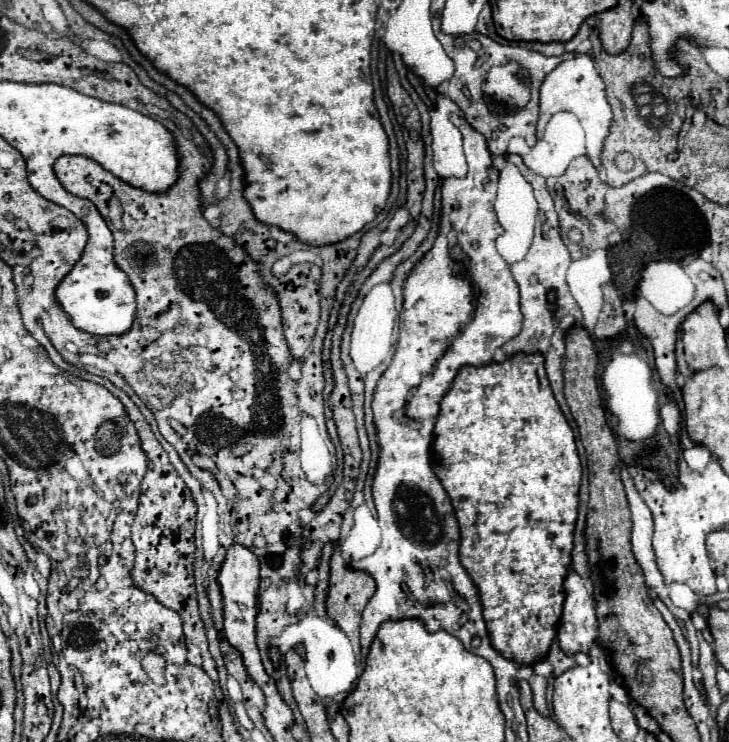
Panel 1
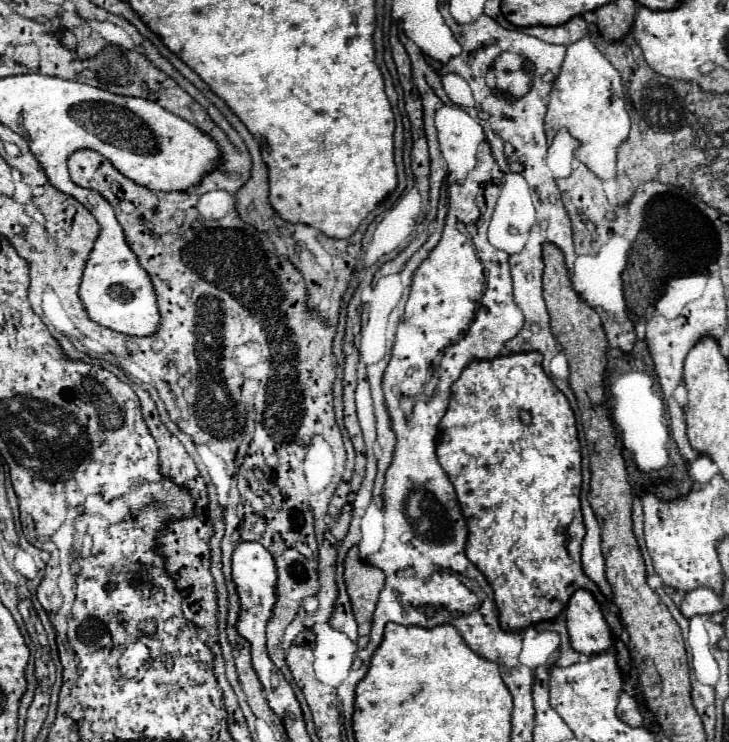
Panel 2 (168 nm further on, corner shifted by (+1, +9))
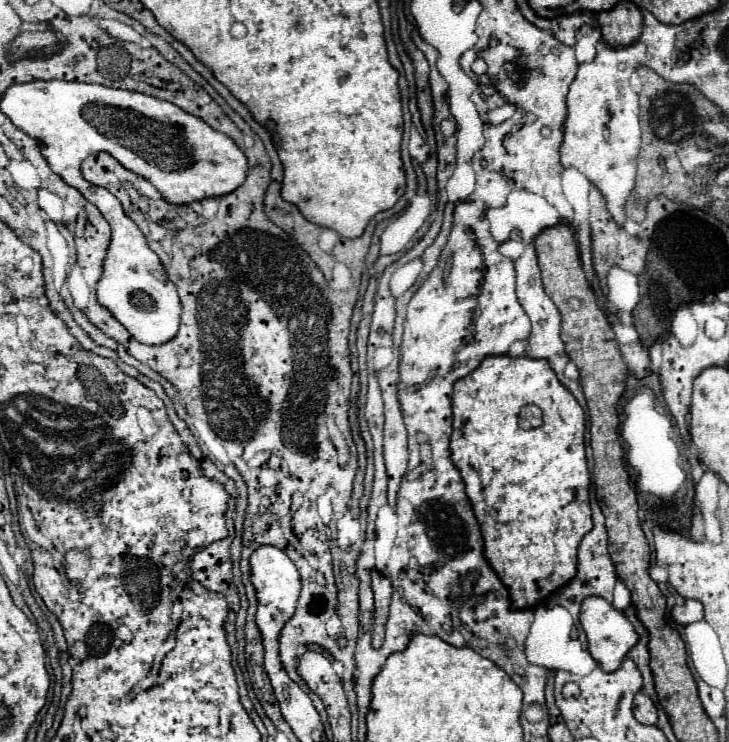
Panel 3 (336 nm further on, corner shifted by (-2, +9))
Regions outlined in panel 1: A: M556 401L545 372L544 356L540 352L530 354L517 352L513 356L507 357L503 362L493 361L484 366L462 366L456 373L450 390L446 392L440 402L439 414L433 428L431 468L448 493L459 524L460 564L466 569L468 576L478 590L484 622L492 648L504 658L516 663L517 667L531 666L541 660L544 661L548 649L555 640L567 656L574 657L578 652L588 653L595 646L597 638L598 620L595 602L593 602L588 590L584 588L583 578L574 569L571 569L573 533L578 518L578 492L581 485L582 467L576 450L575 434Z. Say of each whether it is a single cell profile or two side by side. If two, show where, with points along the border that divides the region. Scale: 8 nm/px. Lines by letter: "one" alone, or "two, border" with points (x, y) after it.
A: two, border (570, 569), (562, 581), (564, 597), (556, 630), (556, 639)

